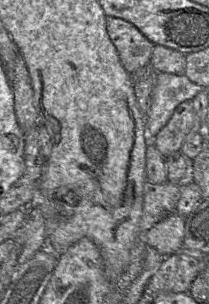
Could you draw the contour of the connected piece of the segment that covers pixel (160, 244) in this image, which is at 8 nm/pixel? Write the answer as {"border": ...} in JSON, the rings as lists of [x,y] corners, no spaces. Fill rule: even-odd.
{"border":[[[174,212],[148,230],[143,241],[164,257],[170,256],[183,247],[185,223],[185,218]]]}

